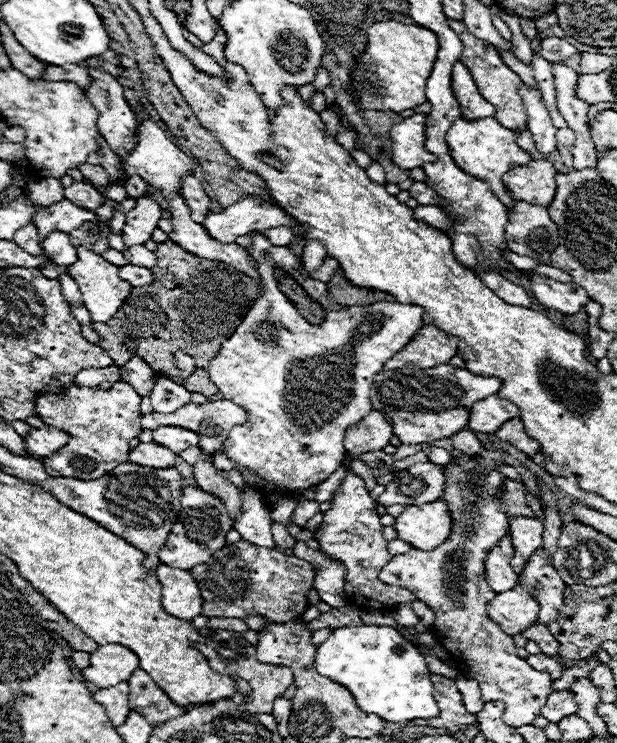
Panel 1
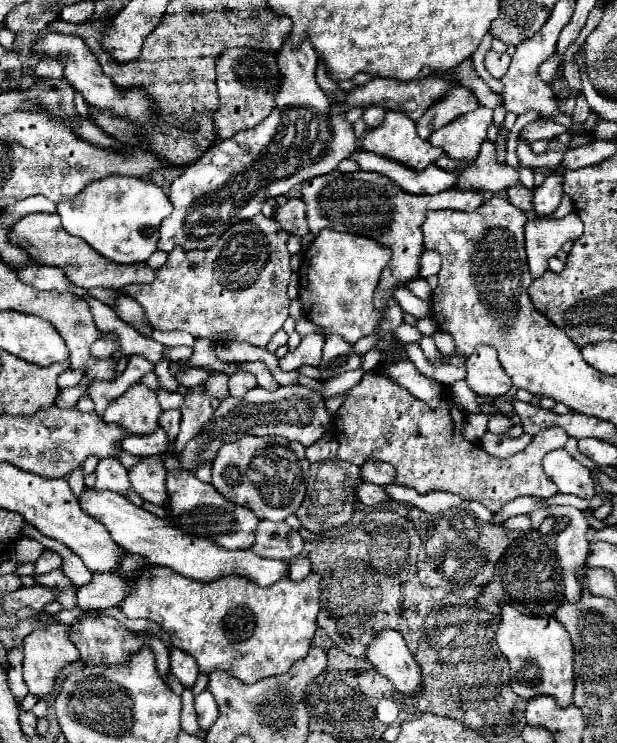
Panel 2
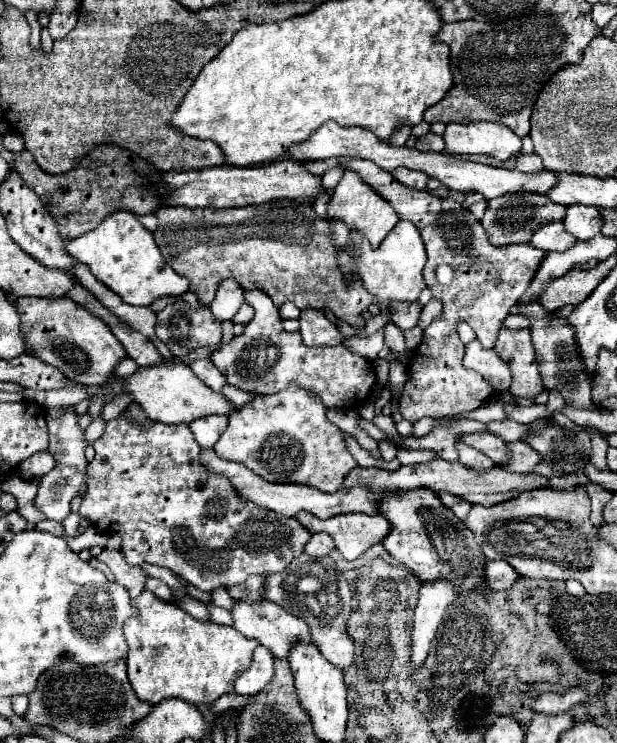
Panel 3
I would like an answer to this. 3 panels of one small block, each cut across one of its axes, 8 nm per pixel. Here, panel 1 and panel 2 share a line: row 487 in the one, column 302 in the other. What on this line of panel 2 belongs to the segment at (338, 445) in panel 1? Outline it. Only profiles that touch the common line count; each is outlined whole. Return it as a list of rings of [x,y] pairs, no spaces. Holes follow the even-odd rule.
[[[330,228],[322,230],[304,252],[304,262],[300,266],[298,300],[306,318],[316,324],[324,336],[338,334],[348,344],[372,334],[380,318],[372,304],[372,296],[388,262],[390,250],[386,250],[386,246],[378,246],[372,238]]]

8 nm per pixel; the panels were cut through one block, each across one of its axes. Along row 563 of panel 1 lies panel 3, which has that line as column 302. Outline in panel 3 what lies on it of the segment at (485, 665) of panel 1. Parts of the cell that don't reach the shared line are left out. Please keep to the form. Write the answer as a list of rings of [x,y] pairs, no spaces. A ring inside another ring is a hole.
[[[290,386],[272,396],[256,398],[254,402],[240,408],[238,414],[232,414],[228,428],[222,432],[214,450],[224,460],[246,464],[254,474],[258,474],[260,478],[264,478],[268,482],[306,484],[306,486],[318,488],[322,492],[338,490],[338,486],[342,484],[342,478],[352,468],[358,466],[356,460],[346,450],[340,428],[336,428],[332,422],[328,422],[326,408],[314,396],[310,396],[308,390],[302,390],[298,386]]]

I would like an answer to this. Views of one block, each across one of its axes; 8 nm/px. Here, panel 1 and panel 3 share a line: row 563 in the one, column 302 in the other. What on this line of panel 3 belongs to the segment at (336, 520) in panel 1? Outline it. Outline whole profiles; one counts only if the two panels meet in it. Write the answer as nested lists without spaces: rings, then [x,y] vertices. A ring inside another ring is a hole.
[[[258,288],[246,292],[246,302],[256,314],[244,328],[244,334],[232,338],[210,358],[226,374],[228,384],[260,394],[276,394],[296,384],[314,394],[326,408],[358,408],[368,400],[376,374],[366,358],[348,352],[344,346],[304,346],[300,332],[286,332],[282,328],[278,308]]]

